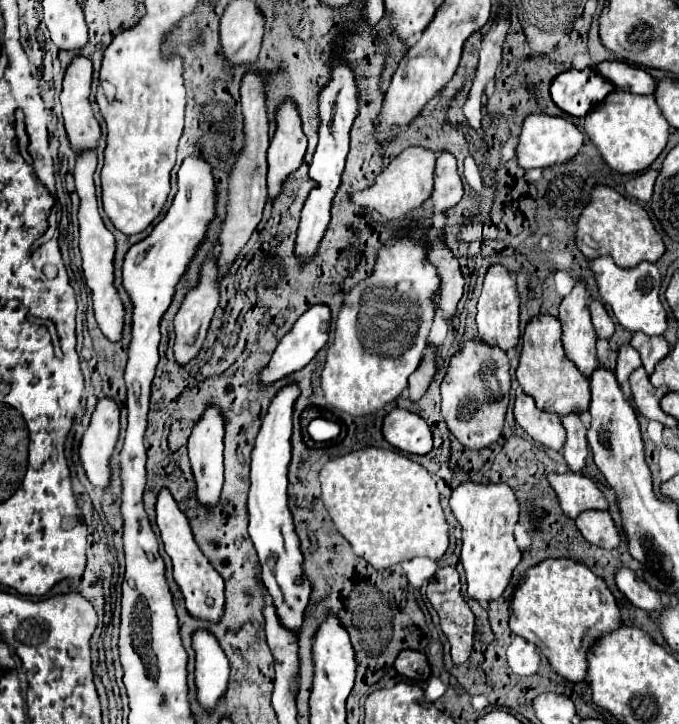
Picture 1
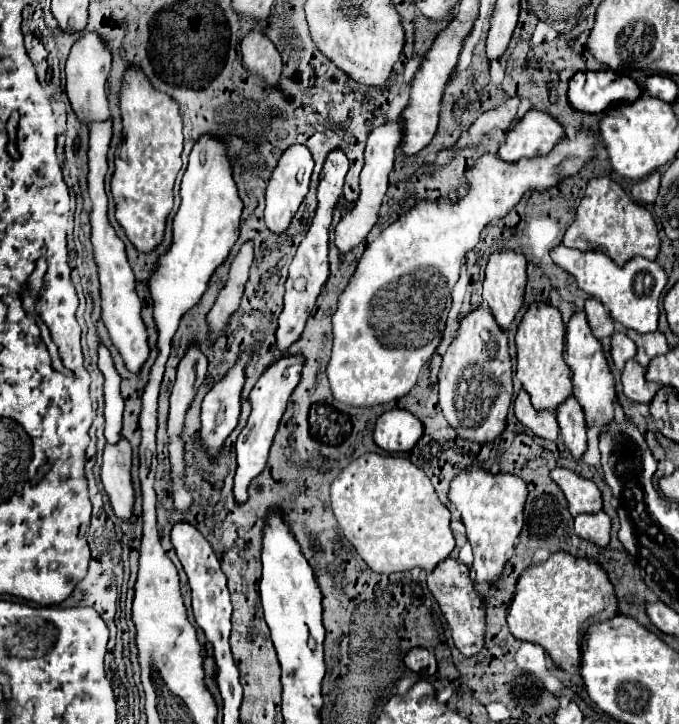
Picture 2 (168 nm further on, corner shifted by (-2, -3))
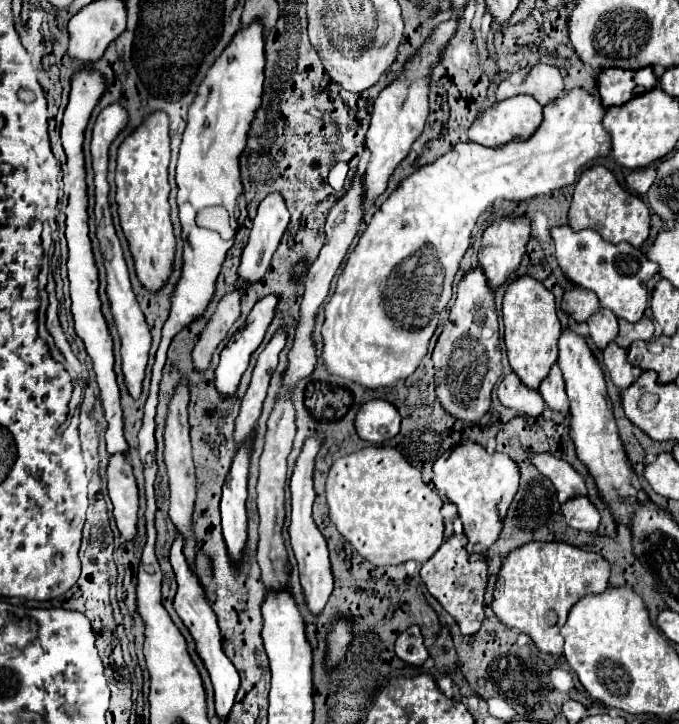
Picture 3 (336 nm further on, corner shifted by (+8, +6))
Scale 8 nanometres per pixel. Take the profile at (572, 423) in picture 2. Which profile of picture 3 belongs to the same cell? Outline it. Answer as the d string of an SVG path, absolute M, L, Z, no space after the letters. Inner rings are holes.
M554 364L552 370L548 372L548 376L540 382L538 392L542 394L544 402L552 410L568 410L568 396L566 396L566 390L564 390L564 378L562 378L558 364Z

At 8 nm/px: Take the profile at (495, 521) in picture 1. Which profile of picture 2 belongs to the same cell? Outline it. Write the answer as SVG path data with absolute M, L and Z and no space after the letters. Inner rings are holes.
M470 467L458 473L450 483L448 499L460 511L462 523L466 527L468 541L474 551L472 569L476 573L476 583L496 583L508 563L508 555L514 549L516 537L524 525L524 501L526 483L516 475L492 475L480 467Z

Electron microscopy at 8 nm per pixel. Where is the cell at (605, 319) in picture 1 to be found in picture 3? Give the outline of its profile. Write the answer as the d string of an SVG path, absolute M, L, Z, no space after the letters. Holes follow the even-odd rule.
M572 288L564 292L560 308L576 322L586 322L596 310L600 310L600 304L594 292L588 292L584 288Z

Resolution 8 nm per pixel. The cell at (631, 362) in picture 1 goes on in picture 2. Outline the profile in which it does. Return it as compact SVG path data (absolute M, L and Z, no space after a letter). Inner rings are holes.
M614 333L612 335L612 359L618 371L624 371L626 361L636 357L636 345L630 337L626 337L624 333Z

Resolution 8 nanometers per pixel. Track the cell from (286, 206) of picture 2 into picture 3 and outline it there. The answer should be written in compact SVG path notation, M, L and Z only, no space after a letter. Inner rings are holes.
M268 194L260 206L258 206L258 214L254 218L254 226L250 230L250 238L248 238L248 244L242 252L242 262L240 262L240 268L238 268L238 282L234 284L236 290L240 290L242 294L246 292L248 286L260 282L266 274L266 270L270 268L270 262L272 262L272 256L276 252L276 248L280 246L280 240L288 228L288 222L290 222L290 214L286 210L286 204L284 204L284 198L280 194Z

